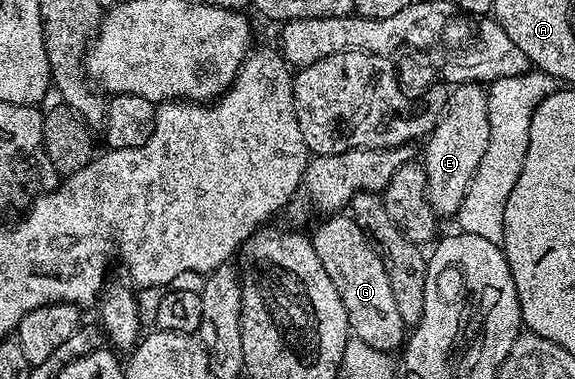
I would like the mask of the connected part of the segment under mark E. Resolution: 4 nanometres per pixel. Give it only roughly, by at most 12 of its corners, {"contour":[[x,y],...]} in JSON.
{"contour":[[454,85],[424,143],[427,196],[456,215],[491,136],[486,87]]}

